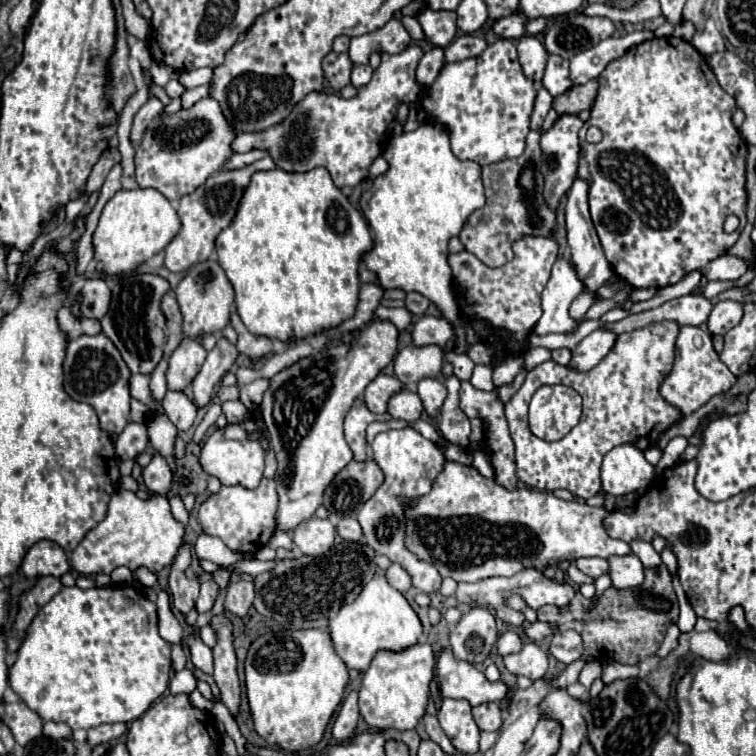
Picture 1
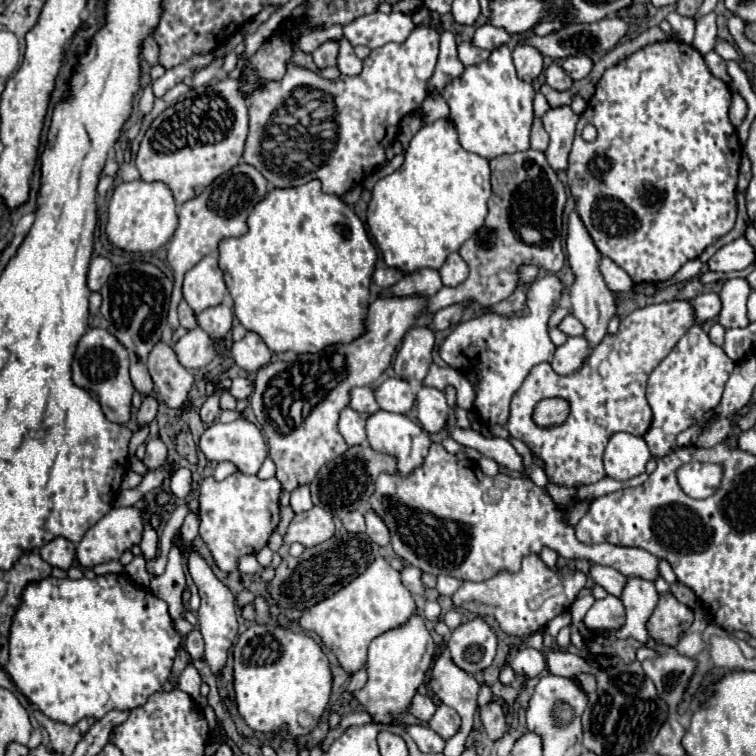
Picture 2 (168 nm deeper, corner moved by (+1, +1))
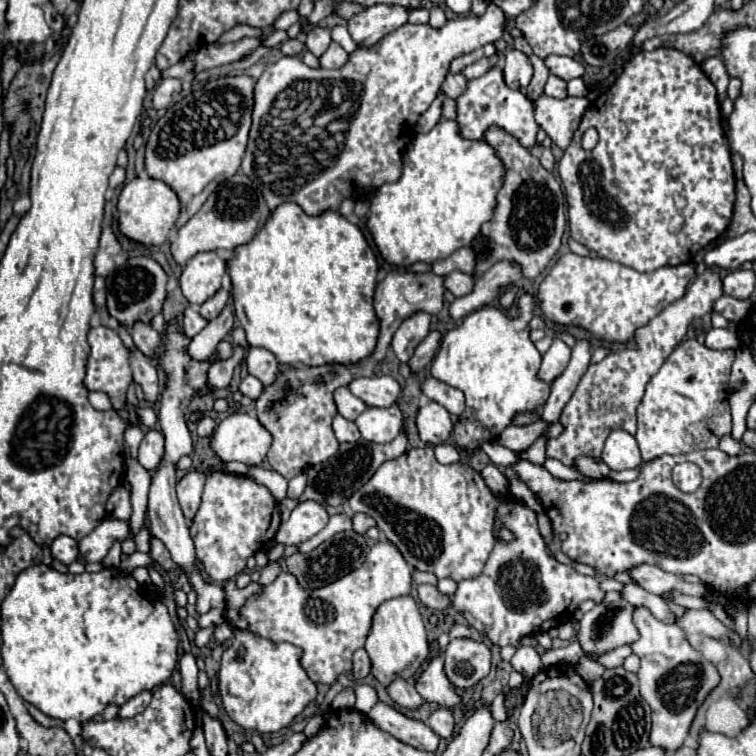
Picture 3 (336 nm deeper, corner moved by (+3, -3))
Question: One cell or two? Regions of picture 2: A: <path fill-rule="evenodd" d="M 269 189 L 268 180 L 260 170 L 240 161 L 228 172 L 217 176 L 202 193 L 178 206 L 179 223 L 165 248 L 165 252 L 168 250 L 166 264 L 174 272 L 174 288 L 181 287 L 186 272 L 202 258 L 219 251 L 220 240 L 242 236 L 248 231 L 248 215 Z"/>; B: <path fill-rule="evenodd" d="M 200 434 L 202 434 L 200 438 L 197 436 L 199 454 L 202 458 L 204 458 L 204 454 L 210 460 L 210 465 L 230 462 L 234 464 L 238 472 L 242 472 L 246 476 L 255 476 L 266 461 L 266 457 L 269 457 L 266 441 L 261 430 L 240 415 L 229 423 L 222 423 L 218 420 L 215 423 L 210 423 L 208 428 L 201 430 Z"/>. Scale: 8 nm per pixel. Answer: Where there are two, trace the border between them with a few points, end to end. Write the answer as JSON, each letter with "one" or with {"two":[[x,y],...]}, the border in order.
{"A":"one","B":"one"}

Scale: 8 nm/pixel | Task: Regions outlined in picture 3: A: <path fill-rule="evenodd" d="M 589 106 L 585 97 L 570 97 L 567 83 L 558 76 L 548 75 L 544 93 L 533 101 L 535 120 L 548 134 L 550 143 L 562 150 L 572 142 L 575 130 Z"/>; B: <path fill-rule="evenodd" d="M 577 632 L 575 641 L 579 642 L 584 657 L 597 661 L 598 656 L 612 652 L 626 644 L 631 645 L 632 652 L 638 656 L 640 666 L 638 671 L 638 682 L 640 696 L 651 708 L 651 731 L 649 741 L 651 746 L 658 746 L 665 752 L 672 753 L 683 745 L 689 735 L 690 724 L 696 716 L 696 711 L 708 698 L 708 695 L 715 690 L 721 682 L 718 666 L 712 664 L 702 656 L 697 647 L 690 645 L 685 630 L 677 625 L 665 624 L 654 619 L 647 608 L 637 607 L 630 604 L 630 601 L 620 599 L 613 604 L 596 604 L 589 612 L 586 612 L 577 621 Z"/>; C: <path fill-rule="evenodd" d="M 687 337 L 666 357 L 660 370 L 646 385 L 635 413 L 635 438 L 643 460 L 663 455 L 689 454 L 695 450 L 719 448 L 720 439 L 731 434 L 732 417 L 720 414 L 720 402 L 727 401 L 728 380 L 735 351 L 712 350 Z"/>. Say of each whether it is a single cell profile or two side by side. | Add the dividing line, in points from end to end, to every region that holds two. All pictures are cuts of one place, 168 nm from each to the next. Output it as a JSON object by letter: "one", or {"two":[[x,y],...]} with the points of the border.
{"A":{"two":[[543,93],[554,98],[568,96]]},"B":{"two":[[637,607],[632,614],[632,619],[639,635],[631,645]]},"C":"one"}

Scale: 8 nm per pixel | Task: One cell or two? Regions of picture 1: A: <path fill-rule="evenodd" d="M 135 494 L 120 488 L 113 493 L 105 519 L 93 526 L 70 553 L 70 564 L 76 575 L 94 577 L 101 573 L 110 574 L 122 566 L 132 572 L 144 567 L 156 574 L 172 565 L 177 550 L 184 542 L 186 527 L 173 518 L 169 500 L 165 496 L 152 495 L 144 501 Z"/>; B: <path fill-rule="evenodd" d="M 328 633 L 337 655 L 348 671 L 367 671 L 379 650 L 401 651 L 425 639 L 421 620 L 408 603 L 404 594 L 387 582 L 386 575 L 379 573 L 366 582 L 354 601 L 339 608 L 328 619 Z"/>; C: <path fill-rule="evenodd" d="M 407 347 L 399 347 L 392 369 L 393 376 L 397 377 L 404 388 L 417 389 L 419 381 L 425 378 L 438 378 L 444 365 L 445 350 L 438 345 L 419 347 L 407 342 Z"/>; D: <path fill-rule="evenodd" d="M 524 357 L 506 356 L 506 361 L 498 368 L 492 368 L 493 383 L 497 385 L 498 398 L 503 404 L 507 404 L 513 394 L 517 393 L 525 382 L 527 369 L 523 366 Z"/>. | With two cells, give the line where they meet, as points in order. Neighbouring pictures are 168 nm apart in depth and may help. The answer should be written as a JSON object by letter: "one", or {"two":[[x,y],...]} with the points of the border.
{"A":"one","B":"one","C":"one","D":{"two":[[522,365],[510,382],[497,385]]}}

